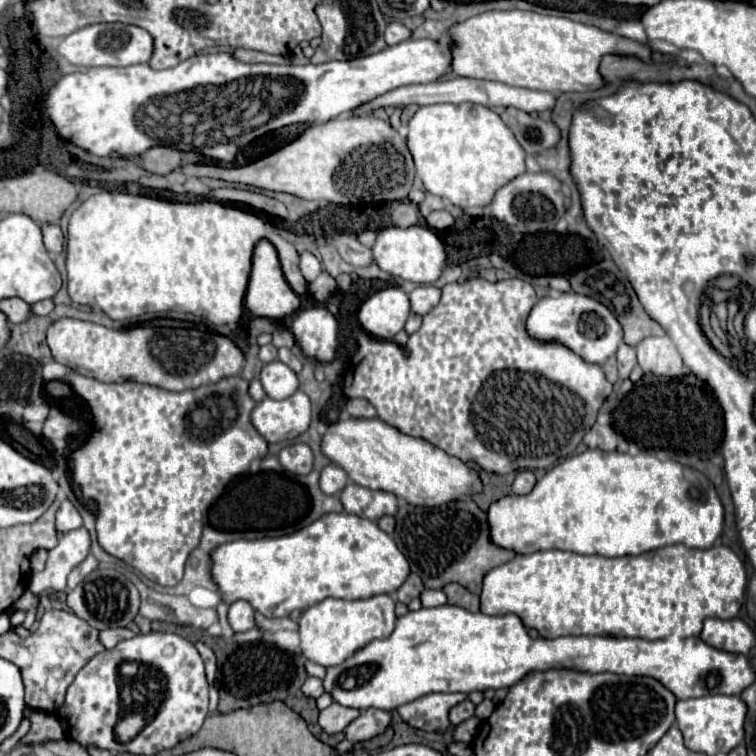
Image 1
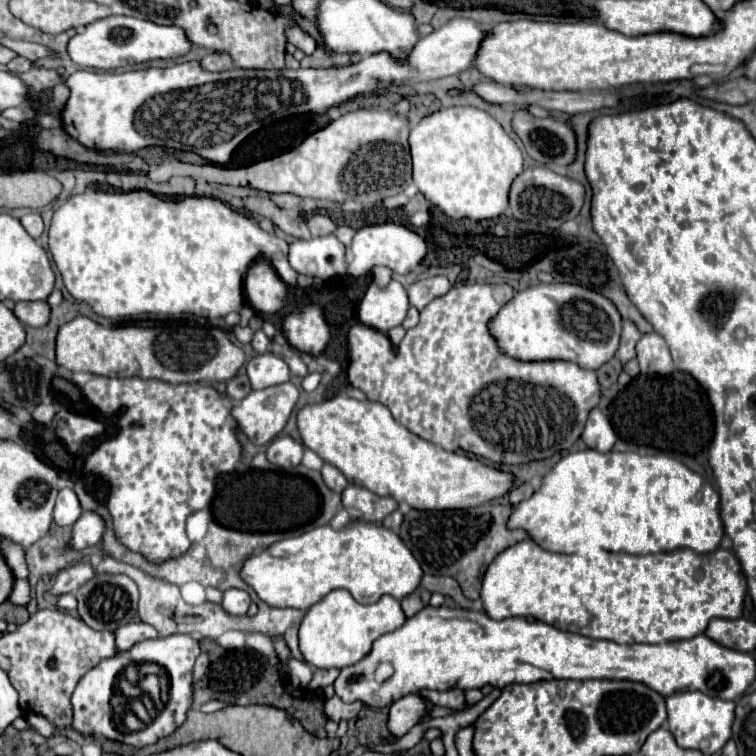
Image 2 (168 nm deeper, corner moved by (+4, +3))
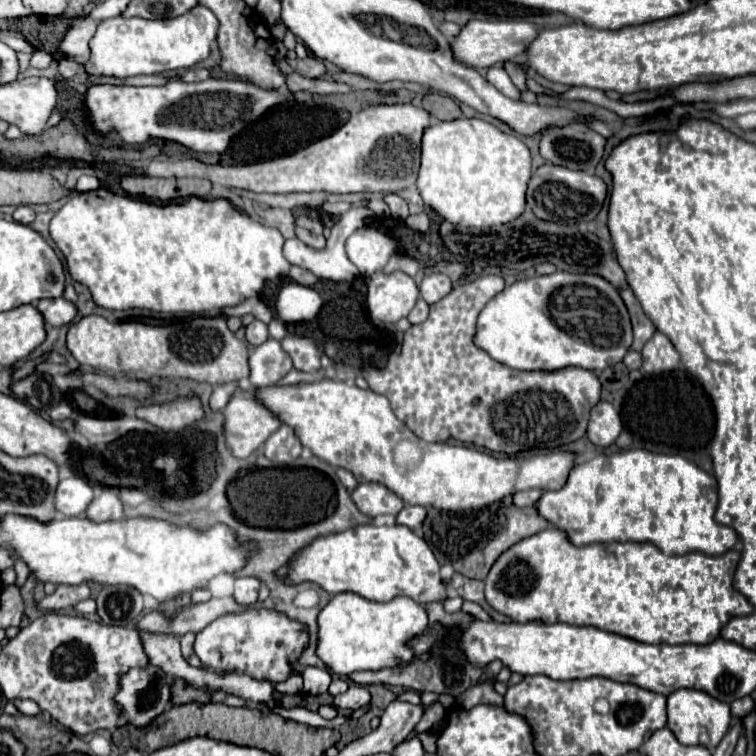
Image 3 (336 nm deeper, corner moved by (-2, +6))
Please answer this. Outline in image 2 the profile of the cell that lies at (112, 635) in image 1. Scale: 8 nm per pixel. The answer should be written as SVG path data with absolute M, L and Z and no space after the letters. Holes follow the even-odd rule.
M128 623L116 631L118 651L128 651L132 645L146 639L158 639L158 631L148 623Z

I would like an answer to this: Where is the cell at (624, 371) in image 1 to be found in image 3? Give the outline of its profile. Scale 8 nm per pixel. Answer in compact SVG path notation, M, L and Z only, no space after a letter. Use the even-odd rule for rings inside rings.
M628 288L628 290L622 290L620 294L622 294L622 300L624 300L624 304L626 304L628 312L630 312L630 320L632 320L632 328L634 328L632 350L640 352L642 346L644 346L644 342L656 332L656 328L654 328L654 324L650 322L650 318L642 312L640 302L636 300L636 296L632 294L630 288Z

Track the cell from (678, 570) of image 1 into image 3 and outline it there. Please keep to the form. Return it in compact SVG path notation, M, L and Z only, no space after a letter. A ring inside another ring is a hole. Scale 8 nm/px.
M550 526L500 554L486 578L486 600L496 612L514 622L540 620L546 624L566 622L572 626L594 626L648 644L710 642L710 638L718 638L720 628L730 618L754 612L748 598L732 584L738 560L740 552L736 550L728 550L720 556L706 556L702 552L668 556L648 542L612 542L578 548L562 530Z

